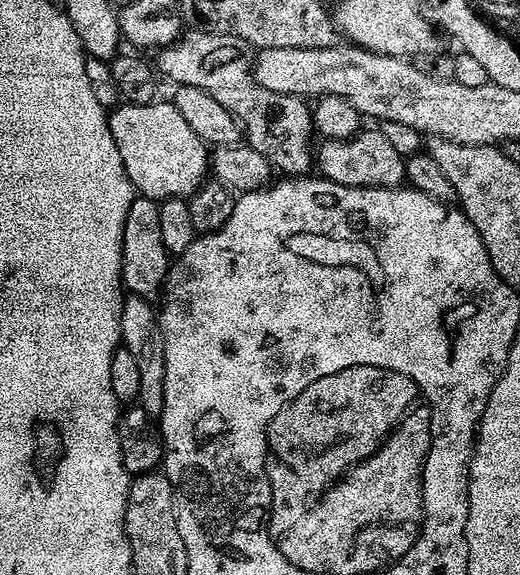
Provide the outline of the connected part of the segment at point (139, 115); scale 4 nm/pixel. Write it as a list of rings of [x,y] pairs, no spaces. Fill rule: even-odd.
[[[120,102],[107,120],[113,141],[117,141],[117,150],[121,152],[125,173],[129,173],[129,181],[142,198],[162,201],[189,197],[208,178],[208,144],[189,129],[174,102],[145,105]]]

